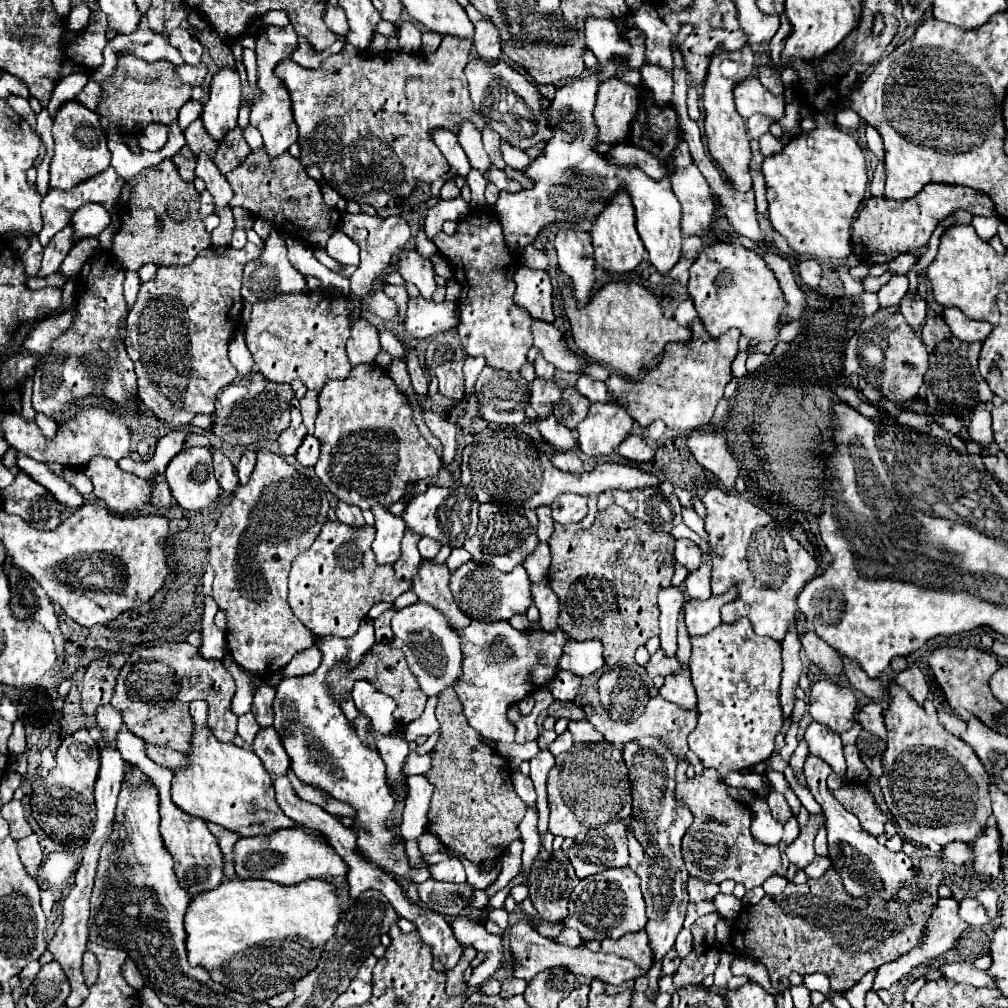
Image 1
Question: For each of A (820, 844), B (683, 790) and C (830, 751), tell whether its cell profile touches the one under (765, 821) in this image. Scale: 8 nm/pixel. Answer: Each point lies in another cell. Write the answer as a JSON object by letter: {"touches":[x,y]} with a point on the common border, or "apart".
{"A":"apart","B":{"touches":[751,819]},"C":"apart"}

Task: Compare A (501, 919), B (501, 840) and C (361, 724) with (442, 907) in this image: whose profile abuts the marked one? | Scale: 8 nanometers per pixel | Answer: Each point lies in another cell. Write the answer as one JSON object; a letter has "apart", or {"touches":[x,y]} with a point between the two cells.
{"A":"apart","B":"apart","C":"apart"}

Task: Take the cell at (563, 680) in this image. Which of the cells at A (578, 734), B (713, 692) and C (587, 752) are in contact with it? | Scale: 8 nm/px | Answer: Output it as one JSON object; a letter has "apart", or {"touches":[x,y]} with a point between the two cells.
{"A":"apart","B":"apart","C":"apart"}

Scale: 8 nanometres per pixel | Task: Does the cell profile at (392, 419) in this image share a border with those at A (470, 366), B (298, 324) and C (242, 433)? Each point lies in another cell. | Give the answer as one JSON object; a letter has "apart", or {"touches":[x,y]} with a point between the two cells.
{"A":"apart","B":{"touches":[336,379]},"C":"apart"}

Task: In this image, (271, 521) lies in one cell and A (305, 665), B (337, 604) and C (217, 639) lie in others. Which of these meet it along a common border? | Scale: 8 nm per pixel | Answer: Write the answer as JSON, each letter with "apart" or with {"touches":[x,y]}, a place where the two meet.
{"A":{"touches":[297,655]},"B":{"touches":[287,586]},"C":{"touches":[215,602]}}

